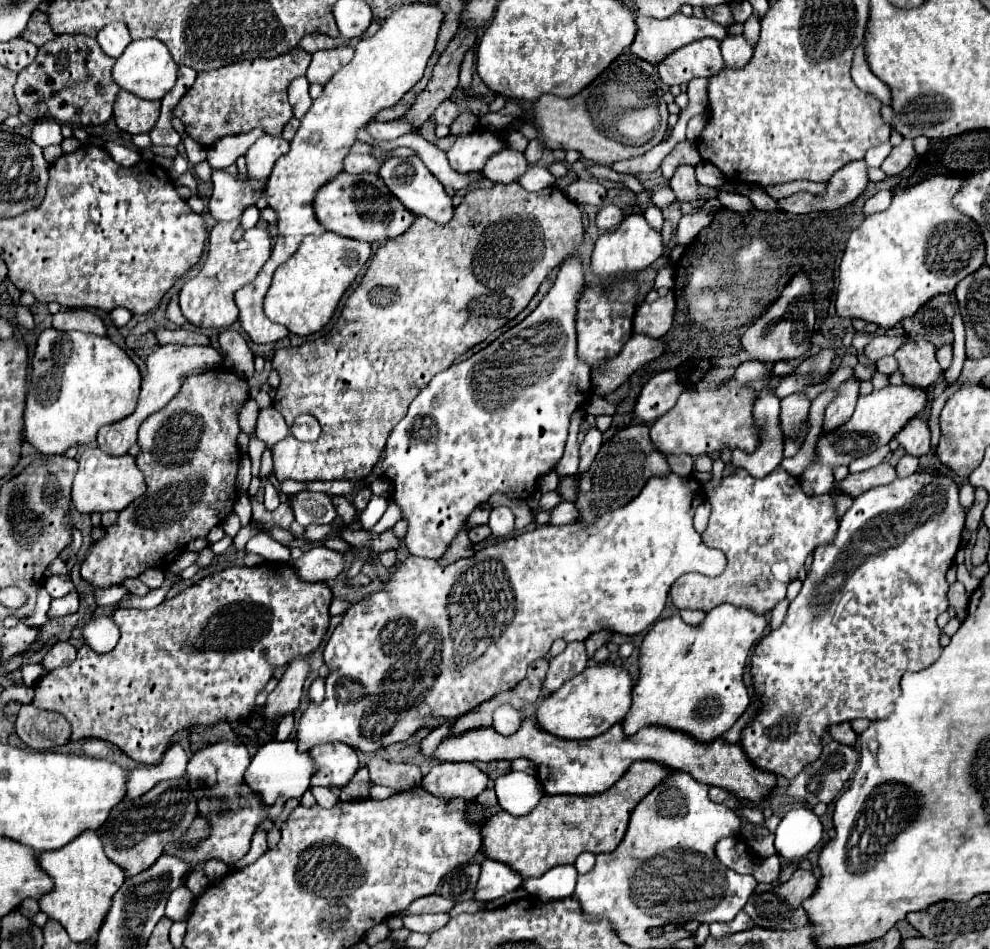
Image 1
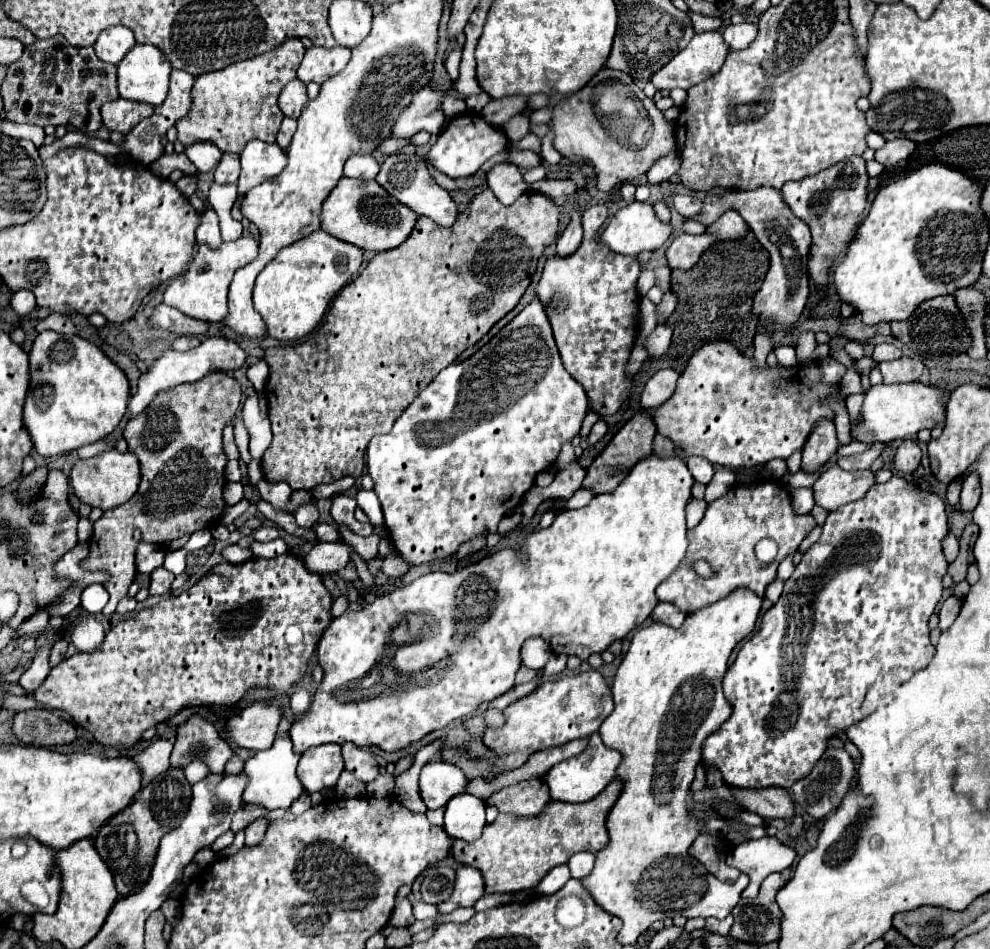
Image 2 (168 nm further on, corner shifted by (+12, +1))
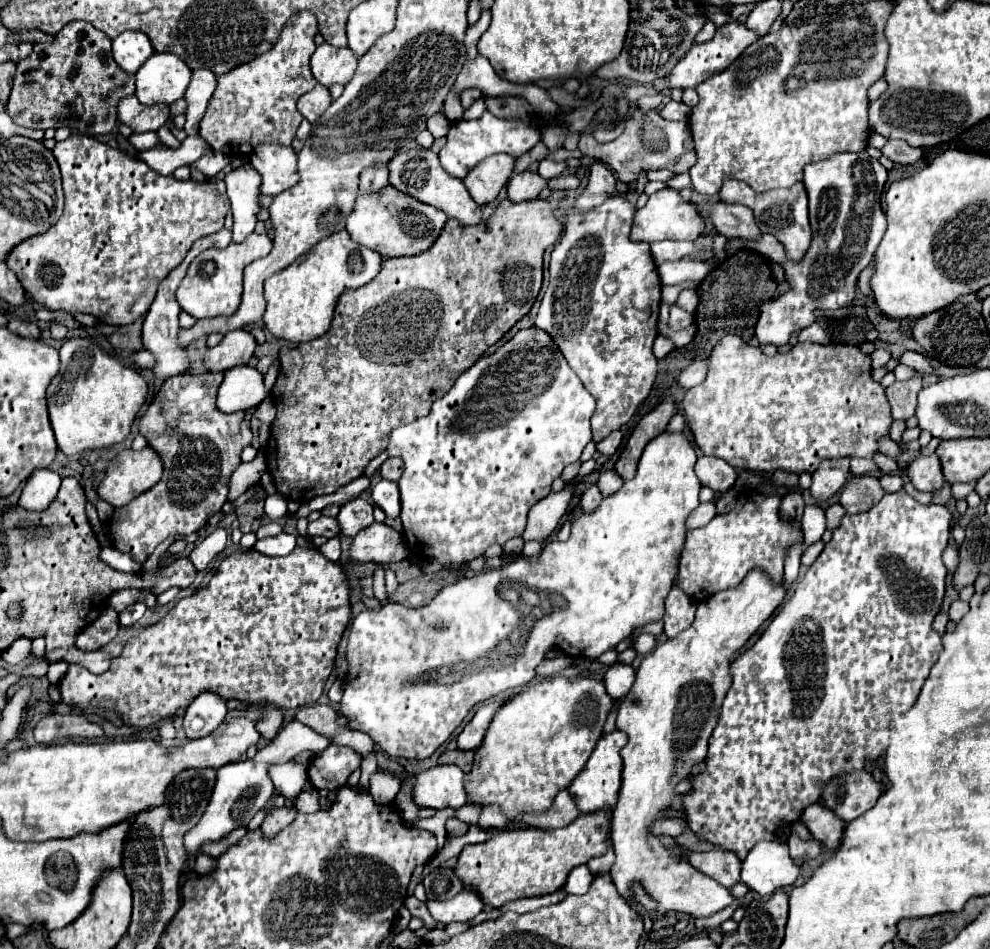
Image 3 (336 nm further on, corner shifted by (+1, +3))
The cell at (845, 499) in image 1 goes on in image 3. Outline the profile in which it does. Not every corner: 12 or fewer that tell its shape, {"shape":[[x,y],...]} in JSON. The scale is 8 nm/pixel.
{"shape":[[840,504],[826,508],[826,526],[834,530],[844,514]]}

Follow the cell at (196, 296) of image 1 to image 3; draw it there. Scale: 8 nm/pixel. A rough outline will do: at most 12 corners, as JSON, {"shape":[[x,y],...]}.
{"shape":[[252,232],[194,258],[176,292],[194,318],[230,316],[242,272],[270,254]]}

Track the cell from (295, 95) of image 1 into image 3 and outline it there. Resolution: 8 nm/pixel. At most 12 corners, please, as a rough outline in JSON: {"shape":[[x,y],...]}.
{"shape":[[316,84],[296,106],[308,122],[326,112],[332,96]]}

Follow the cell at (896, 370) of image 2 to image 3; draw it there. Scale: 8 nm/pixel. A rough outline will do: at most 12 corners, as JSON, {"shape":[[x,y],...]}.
{"shape":[[922,372],[886,388],[894,420],[908,420],[916,410]]}

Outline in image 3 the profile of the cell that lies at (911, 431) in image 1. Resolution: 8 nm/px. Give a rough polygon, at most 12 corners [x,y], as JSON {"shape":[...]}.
{"shape":[[936,454],[918,456],[906,474],[922,492],[944,484]]}

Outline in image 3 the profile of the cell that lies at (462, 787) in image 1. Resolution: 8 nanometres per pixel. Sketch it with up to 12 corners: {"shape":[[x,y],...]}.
{"shape":[[438,764],[416,776],[414,802],[460,808],[464,772]]}

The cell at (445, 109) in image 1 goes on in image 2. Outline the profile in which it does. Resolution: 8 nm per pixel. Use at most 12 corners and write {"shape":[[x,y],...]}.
{"shape":[[445,96],[443,112],[447,118],[463,114],[465,100]]}

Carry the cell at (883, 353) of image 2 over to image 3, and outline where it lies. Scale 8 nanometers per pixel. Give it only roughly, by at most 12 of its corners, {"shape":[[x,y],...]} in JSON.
{"shape":[[906,350],[900,364],[932,374],[928,360],[918,352]]}

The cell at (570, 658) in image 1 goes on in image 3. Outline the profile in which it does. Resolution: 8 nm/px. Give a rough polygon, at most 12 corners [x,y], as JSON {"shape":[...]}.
{"shape":[[510,698],[482,706],[456,738],[460,750],[482,744],[488,724]]}

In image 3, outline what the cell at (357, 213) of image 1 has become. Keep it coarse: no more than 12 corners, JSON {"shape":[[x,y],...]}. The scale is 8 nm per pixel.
{"shape":[[388,184],[358,194],[354,242],[384,258],[430,248],[448,216]]}

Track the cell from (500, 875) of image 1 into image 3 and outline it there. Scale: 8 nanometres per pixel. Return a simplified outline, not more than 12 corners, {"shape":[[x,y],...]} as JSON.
{"shape":[[464,886],[452,900],[428,900],[434,920],[468,922],[482,912],[480,894]]}

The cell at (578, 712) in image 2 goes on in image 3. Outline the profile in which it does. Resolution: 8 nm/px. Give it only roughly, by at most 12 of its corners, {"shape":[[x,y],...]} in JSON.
{"shape":[[596,678],[522,690],[490,722],[468,798],[548,810],[616,700]]}

